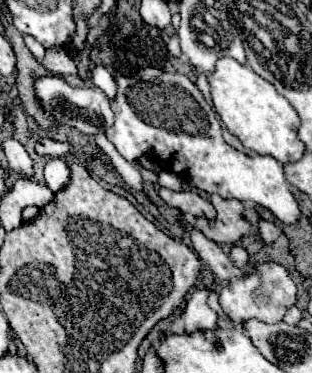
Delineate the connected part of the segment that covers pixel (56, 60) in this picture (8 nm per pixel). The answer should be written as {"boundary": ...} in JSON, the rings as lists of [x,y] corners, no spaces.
{"boundary":[[[53,48],[53,50],[47,50],[43,62],[41,62],[47,70],[55,72],[55,74],[61,74],[61,76],[77,76],[77,66],[73,62],[73,58],[69,56],[67,50],[63,48]]]}

